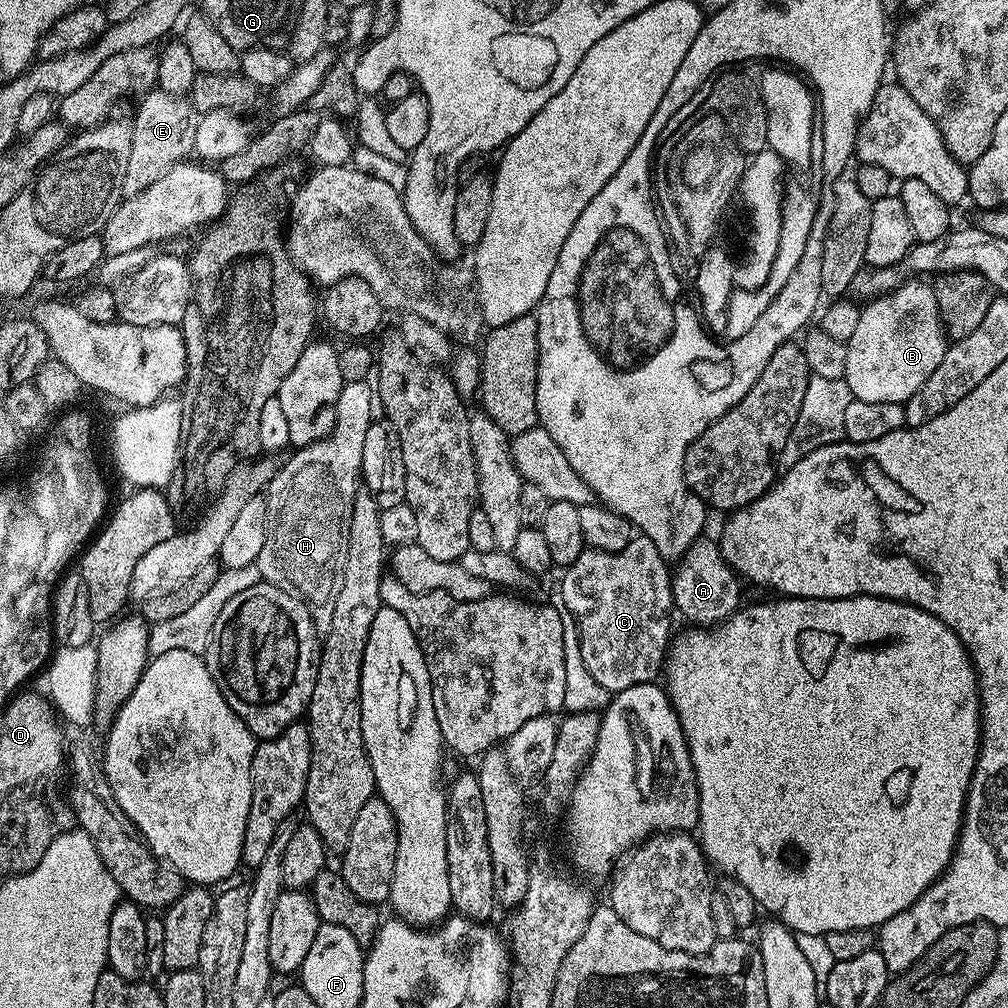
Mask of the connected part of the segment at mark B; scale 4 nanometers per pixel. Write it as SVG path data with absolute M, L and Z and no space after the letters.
M920 278L901 281L894 291L877 296L861 307L857 329L846 341L846 374L844 379L850 386L853 399L866 402L894 402L901 404L910 399L930 378L945 357L948 345L947 332L941 322L941 312L935 287Z

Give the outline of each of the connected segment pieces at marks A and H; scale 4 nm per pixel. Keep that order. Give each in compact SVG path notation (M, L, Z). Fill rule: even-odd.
M715 539L695 540L681 560L675 561L672 577L672 603L692 626L715 626L723 624L741 607L741 577L726 562L719 543Z
M368 380L345 383L342 394L338 394L338 406L336 407L336 417L334 418L334 430L326 438L322 438L313 444L307 444L305 448L296 448L293 456L285 464L279 465L278 471L267 486L264 501L268 511L266 521L266 542L262 542L262 554L258 554L256 568L260 571L260 579L263 583L278 586L278 590L286 590L291 596L296 596L308 607L312 615L312 621L317 633L323 634L330 630L330 622L334 618L334 602L338 602L338 590L342 590L342 574L346 566L346 550L348 549L348 535L350 534L350 518L354 510L354 498L362 484L362 445L366 443L366 430L370 430L374 417L370 412L370 404L374 401L374 388Z

